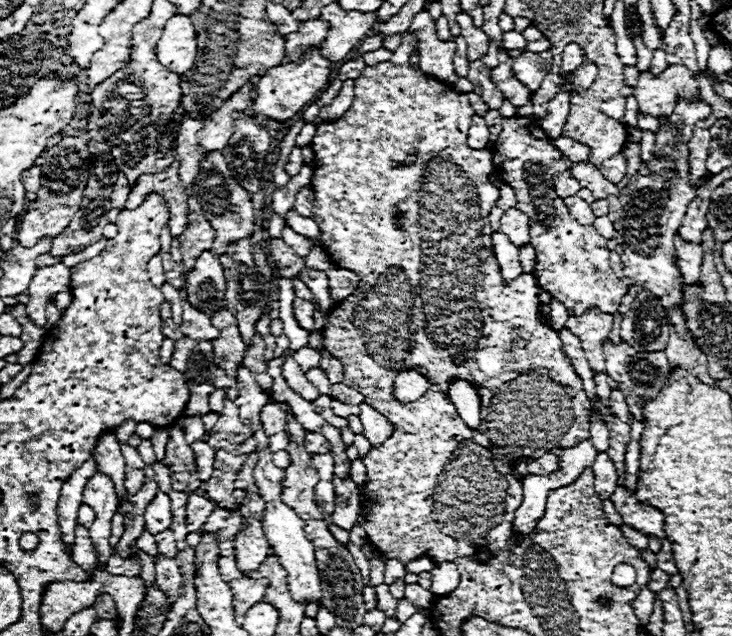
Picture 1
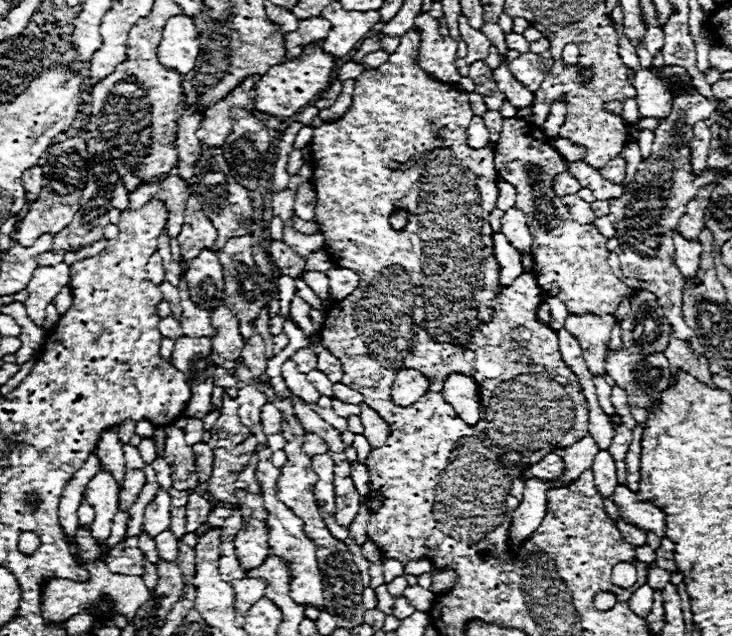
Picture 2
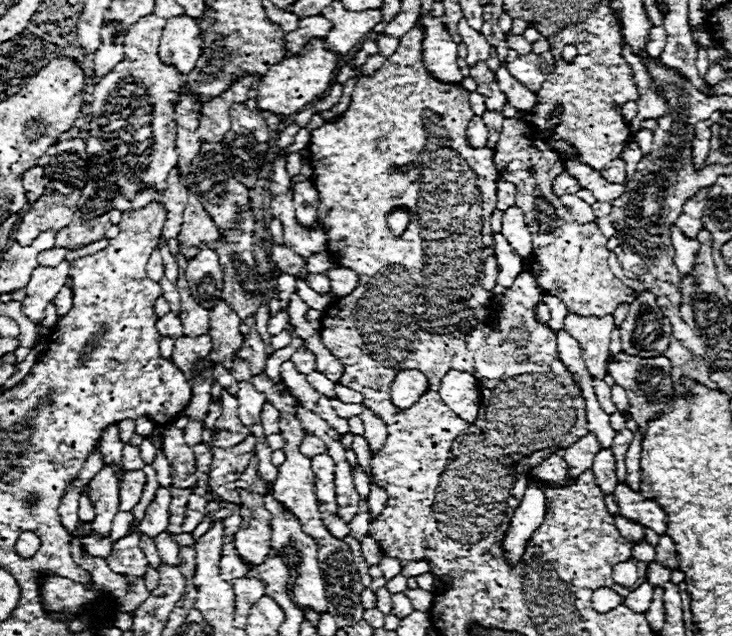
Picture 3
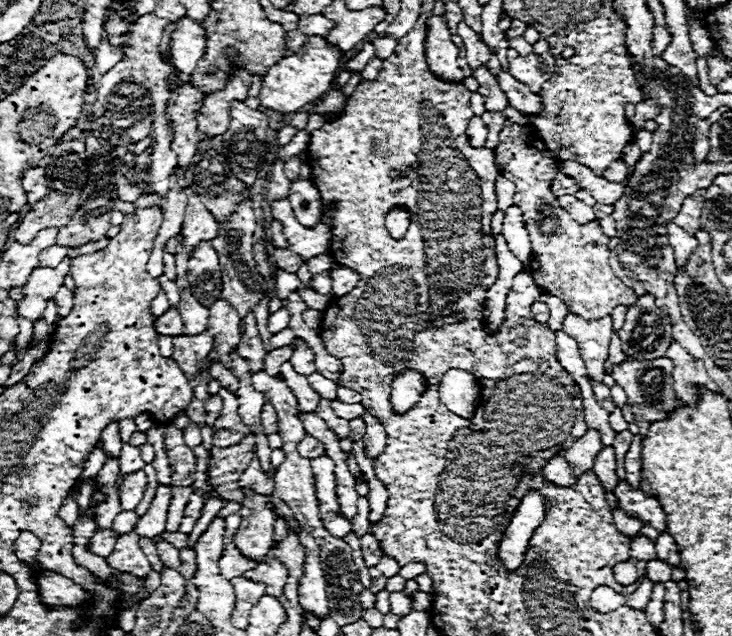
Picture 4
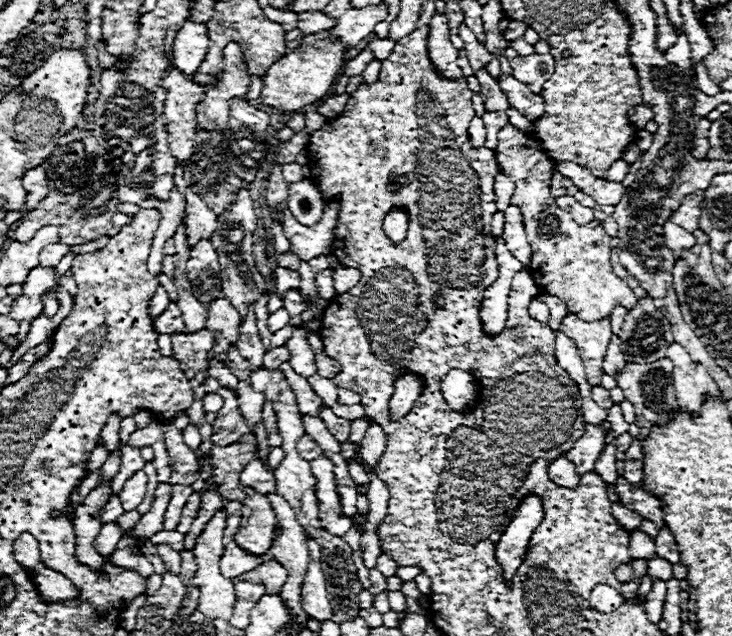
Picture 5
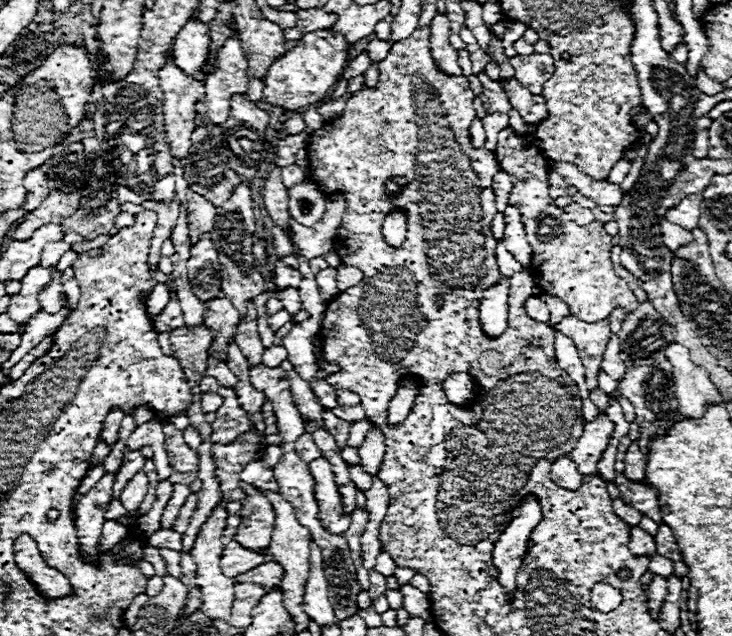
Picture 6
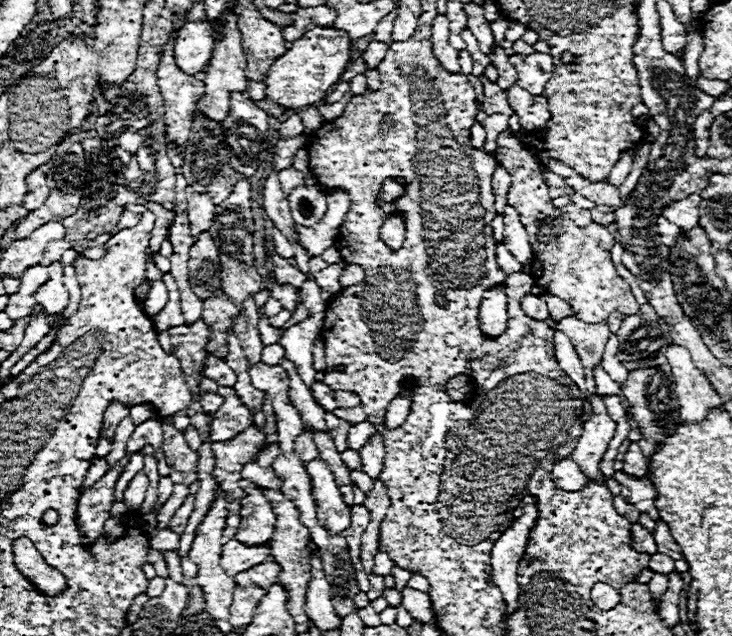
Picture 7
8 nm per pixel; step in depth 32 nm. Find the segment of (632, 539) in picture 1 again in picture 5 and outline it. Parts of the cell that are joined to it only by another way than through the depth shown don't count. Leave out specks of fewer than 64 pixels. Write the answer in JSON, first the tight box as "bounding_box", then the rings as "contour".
{"bounding_box":[612,502,642,532],"contour":[[[614,502],[614,504],[612,504],[612,512],[616,514],[618,522],[620,522],[628,532],[632,532],[634,528],[638,528],[640,522],[642,522],[642,516],[638,516],[634,510],[624,508],[620,502]]]}

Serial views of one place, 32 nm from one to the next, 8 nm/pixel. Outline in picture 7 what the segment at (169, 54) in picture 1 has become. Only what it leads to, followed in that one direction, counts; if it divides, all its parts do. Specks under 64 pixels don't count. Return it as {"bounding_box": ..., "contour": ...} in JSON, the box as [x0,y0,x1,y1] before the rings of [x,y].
{"bounding_box":[174,22,214,74],"contour":[[[186,22],[174,44],[176,64],[188,74],[200,74],[214,54],[214,30],[210,22]]]}

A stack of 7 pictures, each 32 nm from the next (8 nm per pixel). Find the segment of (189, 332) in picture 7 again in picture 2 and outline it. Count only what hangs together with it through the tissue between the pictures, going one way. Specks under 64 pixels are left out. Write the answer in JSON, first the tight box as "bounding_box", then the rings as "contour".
{"bounding_box":[172,336,216,384],"contour":[[[182,336],[174,344],[174,354],[172,354],[172,364],[188,376],[188,382],[200,384],[208,378],[212,378],[216,364],[210,358],[212,354],[212,342],[208,336],[202,338],[188,338]]]}

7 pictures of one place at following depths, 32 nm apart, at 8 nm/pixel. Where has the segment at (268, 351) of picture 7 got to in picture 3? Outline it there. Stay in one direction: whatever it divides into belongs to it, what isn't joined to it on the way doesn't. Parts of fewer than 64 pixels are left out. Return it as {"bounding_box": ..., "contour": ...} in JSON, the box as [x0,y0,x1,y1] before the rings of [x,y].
{"bounding_box":[264,338,296,382],"contour":[[[296,338],[292,340],[290,346],[276,350],[266,358],[266,370],[264,370],[264,372],[266,372],[268,376],[272,376],[276,382],[280,382],[280,380],[282,380],[282,378],[280,378],[280,366],[282,366],[282,362],[290,360],[290,356],[292,356],[294,352],[296,352]]]}

